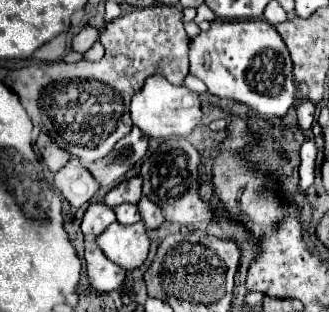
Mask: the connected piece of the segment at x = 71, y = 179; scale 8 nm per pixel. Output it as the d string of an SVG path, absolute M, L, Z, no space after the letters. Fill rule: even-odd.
M71 159L61 171L57 171L53 183L75 209L87 205L99 189L99 183L91 179L91 173L77 159Z

